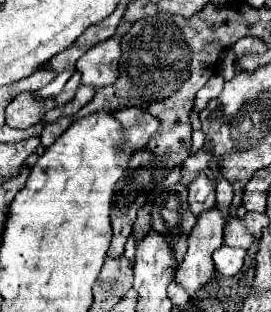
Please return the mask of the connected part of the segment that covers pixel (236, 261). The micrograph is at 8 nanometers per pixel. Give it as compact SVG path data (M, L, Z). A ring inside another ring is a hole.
M221 246L219 250L213 252L213 262L215 262L215 270L223 276L233 276L241 270L243 266L243 258L245 258L245 250L243 248L227 248Z

